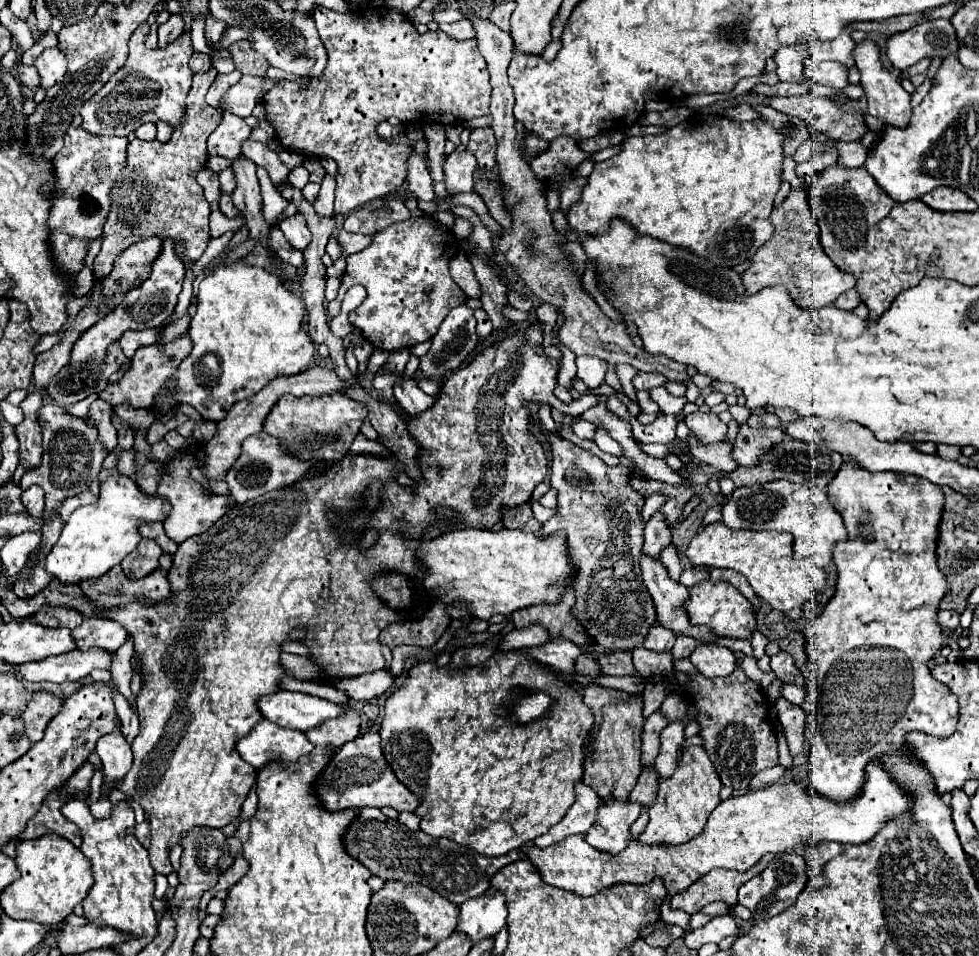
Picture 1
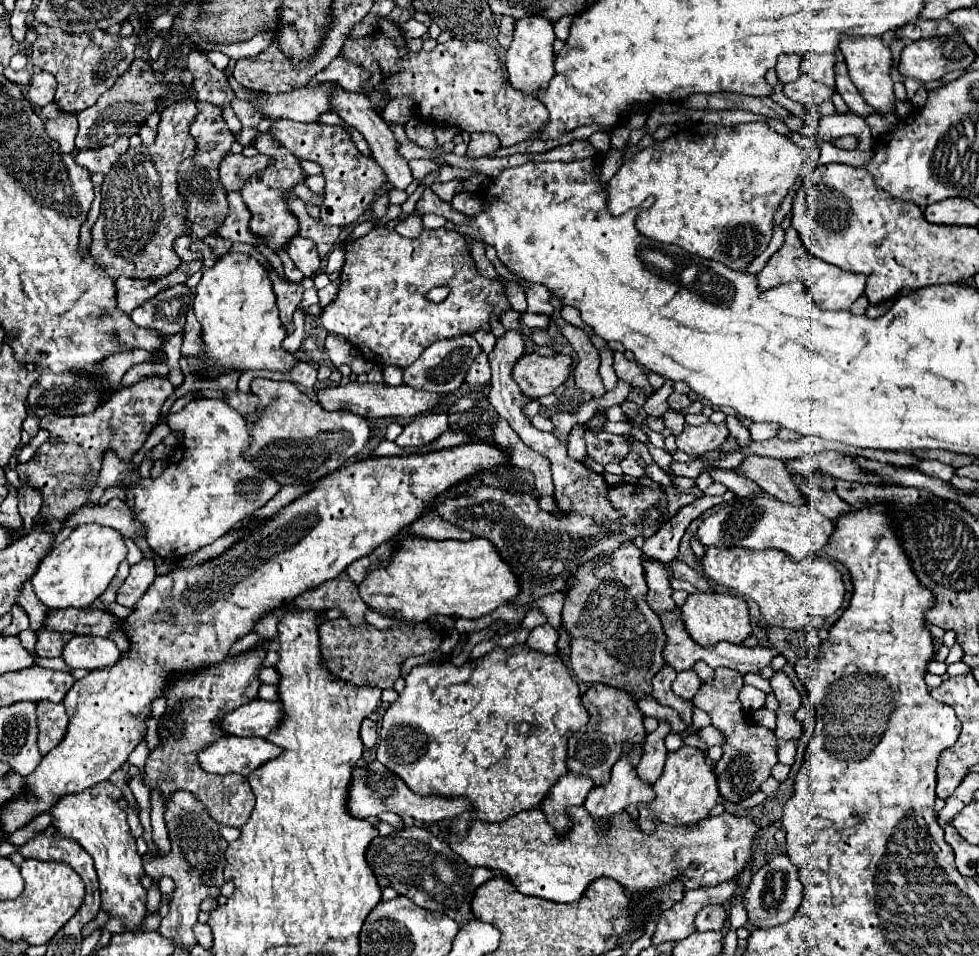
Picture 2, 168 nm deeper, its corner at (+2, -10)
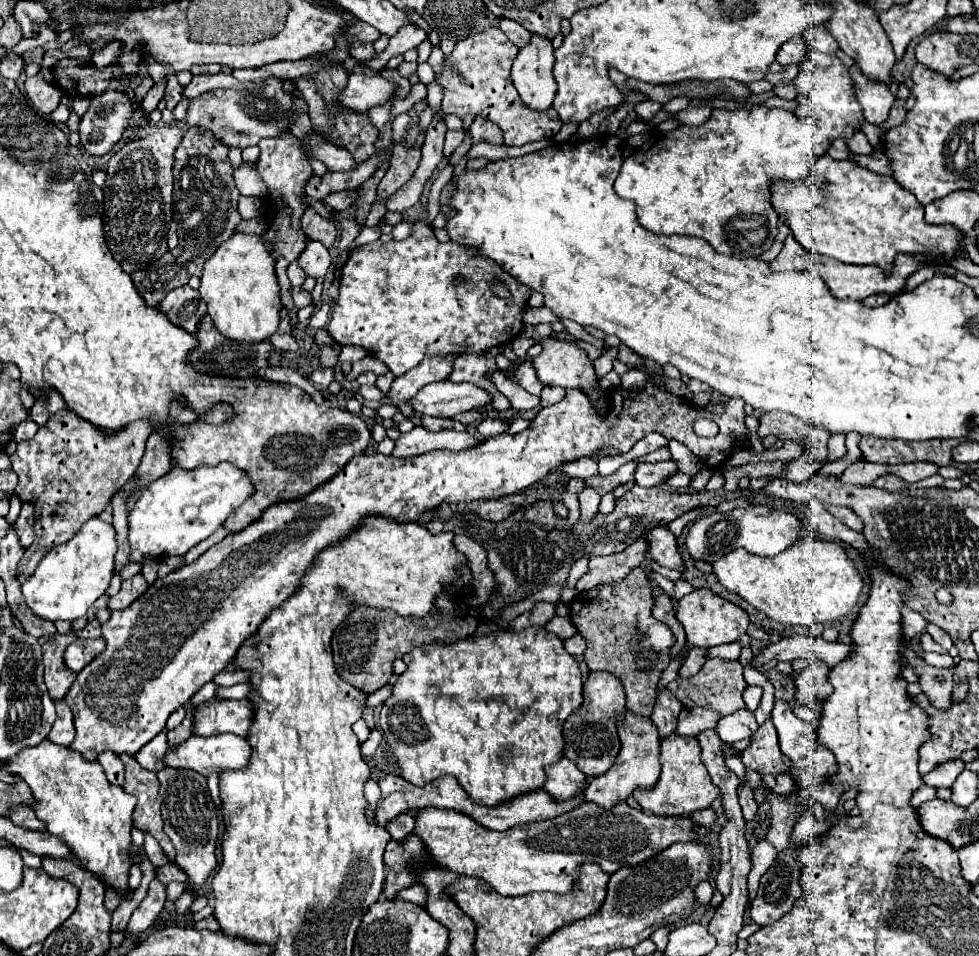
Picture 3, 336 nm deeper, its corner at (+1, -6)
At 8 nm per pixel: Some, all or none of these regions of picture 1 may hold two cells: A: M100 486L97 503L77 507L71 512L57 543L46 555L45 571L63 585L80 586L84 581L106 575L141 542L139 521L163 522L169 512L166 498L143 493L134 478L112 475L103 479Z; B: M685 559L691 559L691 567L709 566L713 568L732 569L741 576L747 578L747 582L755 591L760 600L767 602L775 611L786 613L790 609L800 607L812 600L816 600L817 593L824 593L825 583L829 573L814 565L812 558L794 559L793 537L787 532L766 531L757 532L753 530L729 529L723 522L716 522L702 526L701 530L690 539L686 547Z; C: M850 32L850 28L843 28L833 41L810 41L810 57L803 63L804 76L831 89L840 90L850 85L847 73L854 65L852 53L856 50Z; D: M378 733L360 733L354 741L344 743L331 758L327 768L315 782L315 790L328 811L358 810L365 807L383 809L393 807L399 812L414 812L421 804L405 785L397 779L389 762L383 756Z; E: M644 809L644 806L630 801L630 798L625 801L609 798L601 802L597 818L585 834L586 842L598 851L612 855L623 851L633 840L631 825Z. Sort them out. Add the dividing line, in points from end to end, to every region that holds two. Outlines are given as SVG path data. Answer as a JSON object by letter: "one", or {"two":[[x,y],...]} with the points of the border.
{"A":"one","B":"one","C":{"two":[[810,57],[817,61],[834,60],[839,62],[847,72]]},"D":"one","E":"one"}

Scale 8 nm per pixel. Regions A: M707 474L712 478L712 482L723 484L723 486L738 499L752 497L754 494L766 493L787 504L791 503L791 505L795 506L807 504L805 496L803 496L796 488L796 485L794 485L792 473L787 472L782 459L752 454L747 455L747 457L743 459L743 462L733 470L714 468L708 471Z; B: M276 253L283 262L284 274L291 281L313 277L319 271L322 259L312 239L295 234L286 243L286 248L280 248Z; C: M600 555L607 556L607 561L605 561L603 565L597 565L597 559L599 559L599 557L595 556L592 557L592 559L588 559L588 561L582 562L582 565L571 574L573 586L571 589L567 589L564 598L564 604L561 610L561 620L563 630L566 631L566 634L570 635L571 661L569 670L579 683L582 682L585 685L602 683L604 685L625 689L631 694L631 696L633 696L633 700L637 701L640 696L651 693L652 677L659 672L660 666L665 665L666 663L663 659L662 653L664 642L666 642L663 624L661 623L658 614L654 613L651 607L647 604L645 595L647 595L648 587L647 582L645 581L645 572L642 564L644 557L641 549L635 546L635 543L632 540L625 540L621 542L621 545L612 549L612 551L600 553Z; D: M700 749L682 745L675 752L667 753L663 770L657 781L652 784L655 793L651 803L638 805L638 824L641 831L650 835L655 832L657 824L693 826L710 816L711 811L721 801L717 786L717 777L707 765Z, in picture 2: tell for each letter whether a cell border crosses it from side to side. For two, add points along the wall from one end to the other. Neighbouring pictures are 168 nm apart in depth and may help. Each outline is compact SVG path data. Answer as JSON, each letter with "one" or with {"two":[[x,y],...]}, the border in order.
{"A":{"two":[[731,470],[752,480],[763,492]]},"B":{"two":[[286,248],[286,253],[304,276]]},"C":"one","D":"one"}

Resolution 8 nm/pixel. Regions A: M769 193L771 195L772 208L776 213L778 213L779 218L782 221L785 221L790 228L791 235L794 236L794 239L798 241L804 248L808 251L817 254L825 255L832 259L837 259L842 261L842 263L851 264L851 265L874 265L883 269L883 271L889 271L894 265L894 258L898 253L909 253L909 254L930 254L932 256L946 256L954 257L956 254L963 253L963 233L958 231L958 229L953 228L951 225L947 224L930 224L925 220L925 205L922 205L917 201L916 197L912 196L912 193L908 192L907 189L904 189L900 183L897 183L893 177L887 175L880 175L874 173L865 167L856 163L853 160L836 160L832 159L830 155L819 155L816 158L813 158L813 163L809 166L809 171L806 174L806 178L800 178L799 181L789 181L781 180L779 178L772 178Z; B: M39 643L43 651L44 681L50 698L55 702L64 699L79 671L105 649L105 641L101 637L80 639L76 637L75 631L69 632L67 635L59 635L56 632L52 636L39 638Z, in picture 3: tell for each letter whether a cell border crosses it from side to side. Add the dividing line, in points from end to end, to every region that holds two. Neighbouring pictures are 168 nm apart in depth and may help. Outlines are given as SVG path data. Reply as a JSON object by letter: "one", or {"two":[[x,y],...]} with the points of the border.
{"A":"one","B":{"two":[[77,638],[63,651],[62,655],[63,664],[76,674]]}}

